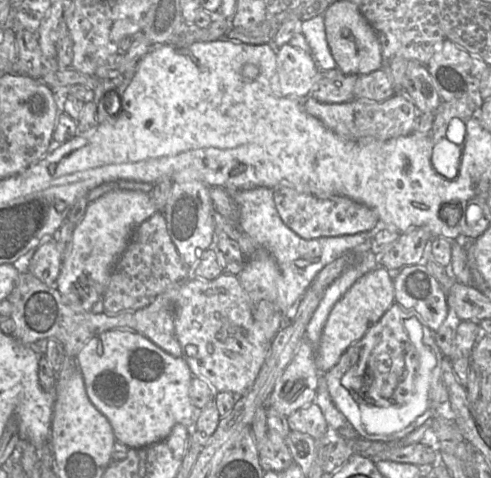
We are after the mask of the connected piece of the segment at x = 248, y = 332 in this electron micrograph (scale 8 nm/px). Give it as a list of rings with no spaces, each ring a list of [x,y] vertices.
[[[222,273],[213,280],[188,278],[175,303],[175,332],[182,357],[193,377],[207,381],[217,392],[244,394],[254,383],[270,341],[254,320],[249,299],[237,276]]]

